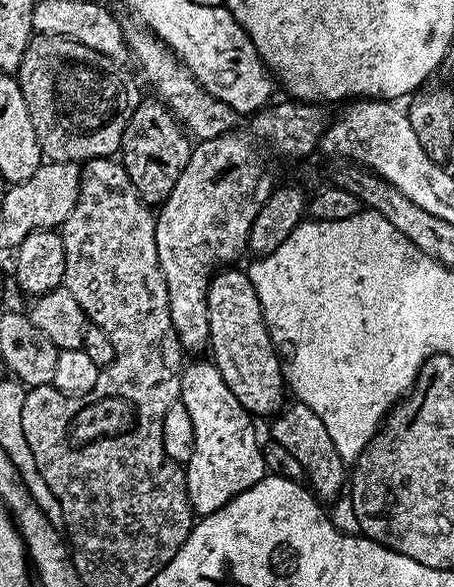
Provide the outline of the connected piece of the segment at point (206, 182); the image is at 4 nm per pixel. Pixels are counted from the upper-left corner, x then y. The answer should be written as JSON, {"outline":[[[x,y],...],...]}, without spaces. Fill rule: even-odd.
{"outline":[[[299,100],[287,101],[269,104],[251,115],[250,122],[257,135],[252,130],[237,128],[217,138],[197,141],[193,145],[190,160],[186,160],[186,168],[182,168],[182,176],[178,176],[178,184],[174,184],[174,192],[170,192],[170,196],[158,207],[154,244],[158,244],[158,264],[170,296],[170,320],[185,351],[209,349],[208,283],[217,268],[239,263],[236,261],[246,254],[250,228],[258,212],[262,212],[262,204],[266,204],[272,195],[277,181],[275,172],[268,167],[268,154],[260,147],[260,138],[264,138],[270,149],[288,158],[304,158],[307,154],[317,153],[320,138],[330,121],[329,115],[324,115],[325,107]]]}

